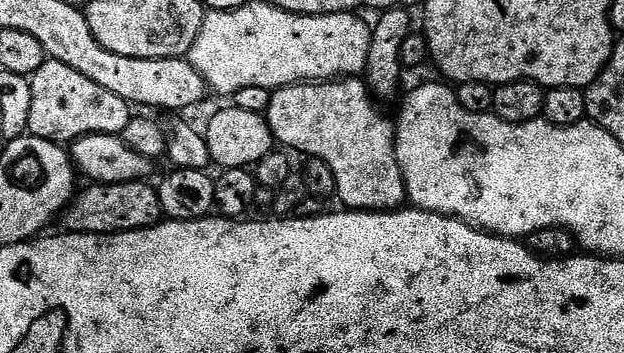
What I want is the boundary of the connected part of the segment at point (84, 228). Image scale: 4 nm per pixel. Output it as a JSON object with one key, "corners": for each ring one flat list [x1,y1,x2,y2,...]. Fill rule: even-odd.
{"corners":[[122,180,111,184,94,183,68,205,76,233,123,233,126,229,145,228,163,216,157,188,145,180]]}

